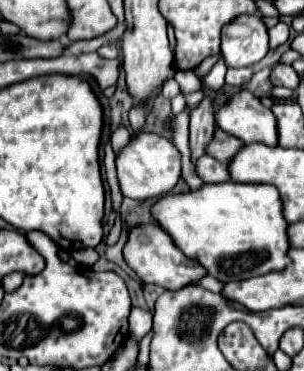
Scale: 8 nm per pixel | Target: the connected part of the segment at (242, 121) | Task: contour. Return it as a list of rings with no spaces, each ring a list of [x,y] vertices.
[[[247,90],[237,92],[231,98],[231,104],[225,104],[217,110],[217,126],[243,140],[243,144],[279,144],[277,116]]]

